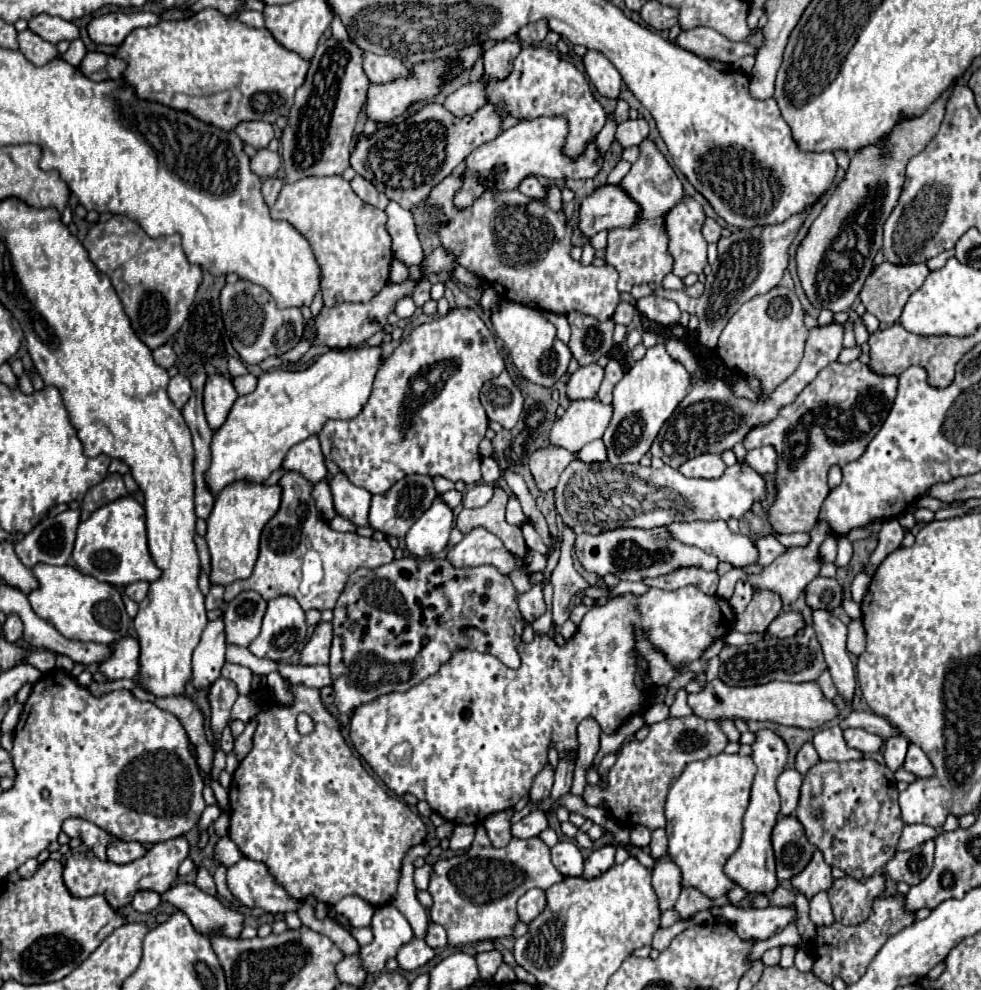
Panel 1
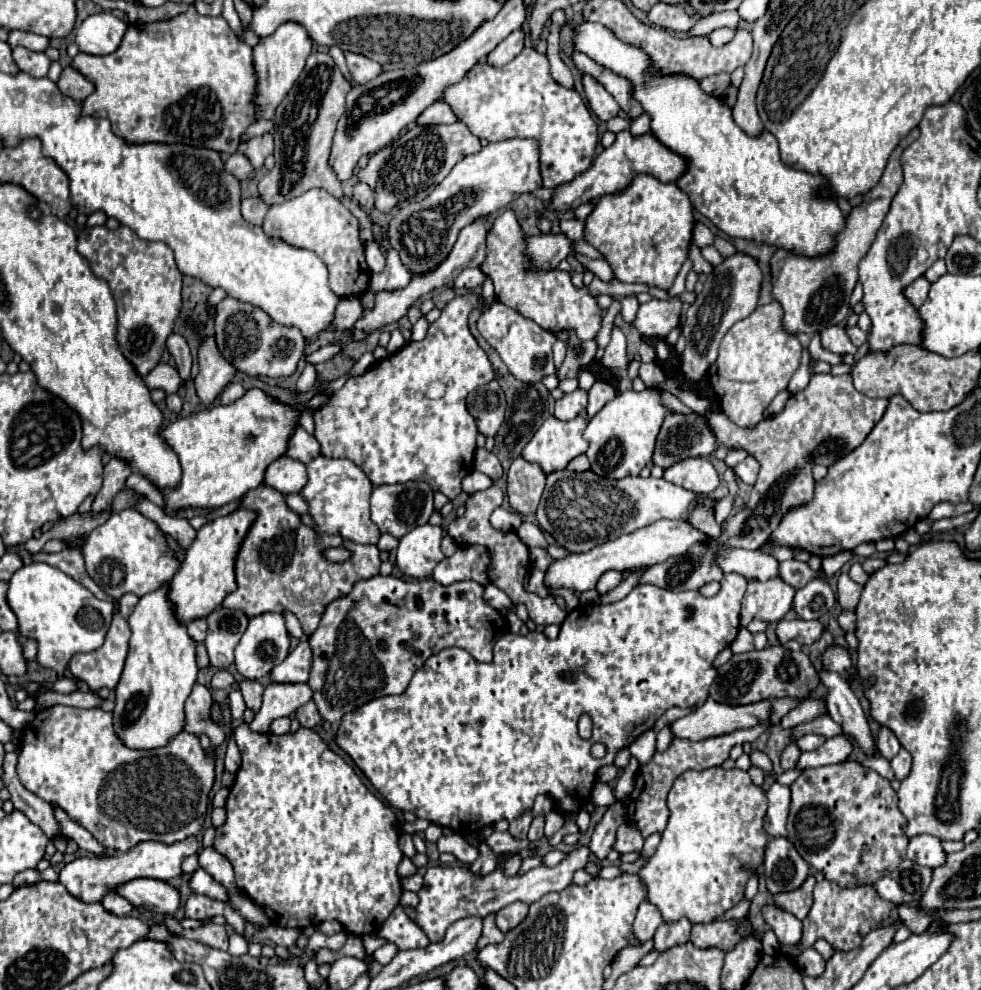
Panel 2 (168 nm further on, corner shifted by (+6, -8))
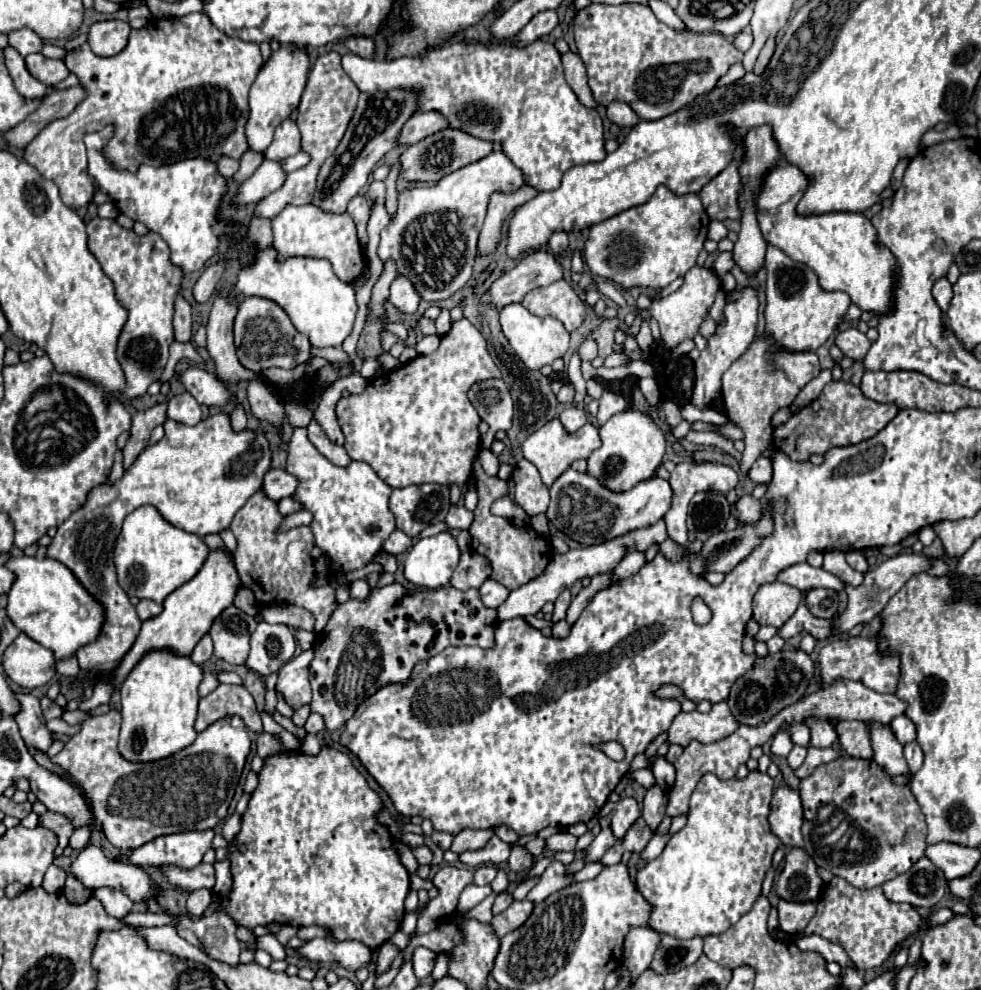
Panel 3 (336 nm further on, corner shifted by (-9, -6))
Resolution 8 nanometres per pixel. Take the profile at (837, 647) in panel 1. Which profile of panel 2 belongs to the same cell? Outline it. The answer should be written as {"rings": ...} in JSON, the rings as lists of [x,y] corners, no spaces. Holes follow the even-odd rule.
{"rings":[[[821,670],[819,676],[829,690],[825,700],[829,716],[843,728],[847,736],[851,736],[857,742],[861,752],[865,752],[867,756],[875,756],[877,746],[867,722],[867,714],[863,712],[861,702],[853,694],[851,686],[845,680],[841,680],[841,676],[837,676],[835,672]]]}

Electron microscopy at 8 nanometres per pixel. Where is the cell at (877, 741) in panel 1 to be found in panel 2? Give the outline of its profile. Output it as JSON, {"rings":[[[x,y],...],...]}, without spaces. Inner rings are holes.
{"rings":[[[841,734],[835,738],[829,738],[821,748],[811,750],[811,752],[801,752],[795,768],[805,770],[805,768],[815,768],[815,766],[825,766],[825,764],[837,764],[843,762],[851,754],[851,742],[849,736]]]}

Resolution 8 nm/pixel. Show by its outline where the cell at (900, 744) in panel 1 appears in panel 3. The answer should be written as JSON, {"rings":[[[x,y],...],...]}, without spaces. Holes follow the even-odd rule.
{"rings":[[[896,716],[892,722],[890,722],[890,728],[892,732],[896,734],[898,742],[914,742],[916,740],[916,728],[912,724],[912,720],[908,716]]]}

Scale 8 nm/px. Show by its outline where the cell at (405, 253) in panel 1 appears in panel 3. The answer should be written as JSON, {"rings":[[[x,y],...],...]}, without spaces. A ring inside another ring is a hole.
{"rings":[[[402,274],[398,278],[394,278],[392,286],[390,286],[390,302],[406,314],[414,314],[418,304],[420,304],[420,294],[416,294],[416,288],[412,286],[412,282],[408,282],[408,278],[404,278]]]}

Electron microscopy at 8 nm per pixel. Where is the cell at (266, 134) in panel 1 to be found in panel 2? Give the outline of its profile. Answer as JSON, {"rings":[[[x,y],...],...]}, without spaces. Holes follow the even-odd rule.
{"rings":[[[263,134],[263,136],[251,138],[247,144],[239,146],[239,152],[243,152],[249,158],[253,168],[261,168],[265,158],[269,154],[273,154],[273,136],[271,134]]]}

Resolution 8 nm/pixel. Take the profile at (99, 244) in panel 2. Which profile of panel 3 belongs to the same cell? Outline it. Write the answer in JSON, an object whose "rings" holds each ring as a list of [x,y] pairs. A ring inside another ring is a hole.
{"rings":[[[94,218],[92,222],[88,222],[88,248],[100,262],[102,270],[112,278],[118,300],[128,308],[128,322],[124,324],[122,334],[118,338],[118,362],[122,364],[122,370],[126,374],[124,398],[138,398],[164,372],[168,360],[168,348],[174,342],[172,314],[174,314],[174,302],[182,294],[184,270],[180,270],[180,266],[176,266],[170,260],[170,248],[164,242],[164,238],[160,238],[160,234],[148,232],[140,236],[134,230],[122,228],[116,220],[110,218]]]}

